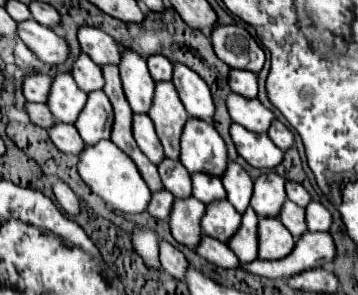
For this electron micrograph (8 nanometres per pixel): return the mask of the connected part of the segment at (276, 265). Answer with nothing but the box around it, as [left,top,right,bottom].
[242,232,336,278]

